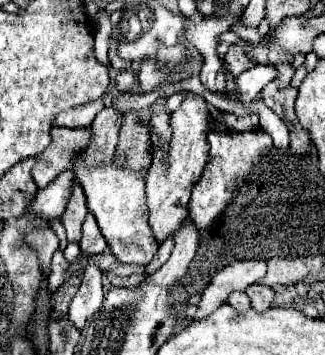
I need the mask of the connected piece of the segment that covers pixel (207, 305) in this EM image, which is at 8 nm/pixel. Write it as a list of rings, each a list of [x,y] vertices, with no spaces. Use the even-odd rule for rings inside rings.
[[[235,261],[223,267],[211,283],[205,287],[195,319],[203,319],[211,315],[219,305],[223,305],[233,291],[245,291],[253,283],[261,283],[267,273],[265,261]]]

